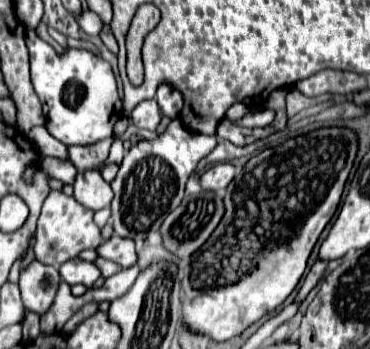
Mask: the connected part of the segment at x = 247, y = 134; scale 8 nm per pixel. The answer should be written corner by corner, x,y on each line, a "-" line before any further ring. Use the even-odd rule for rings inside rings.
227,118
221,120
221,124
219,124
219,128
217,128
217,134
219,134
219,138
233,142
235,146
245,146
245,144
255,142
255,140
261,138
261,136
257,136
255,130
237,126
237,124
233,124
233,122
227,120

